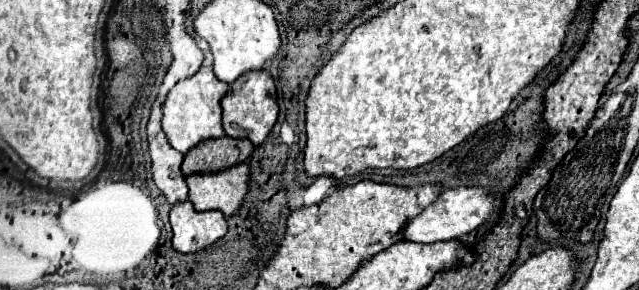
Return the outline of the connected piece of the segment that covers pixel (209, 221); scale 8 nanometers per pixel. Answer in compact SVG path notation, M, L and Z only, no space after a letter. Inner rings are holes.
M189 200L173 204L169 220L173 228L173 248L181 254L199 252L223 238L229 230L221 212L197 212Z

